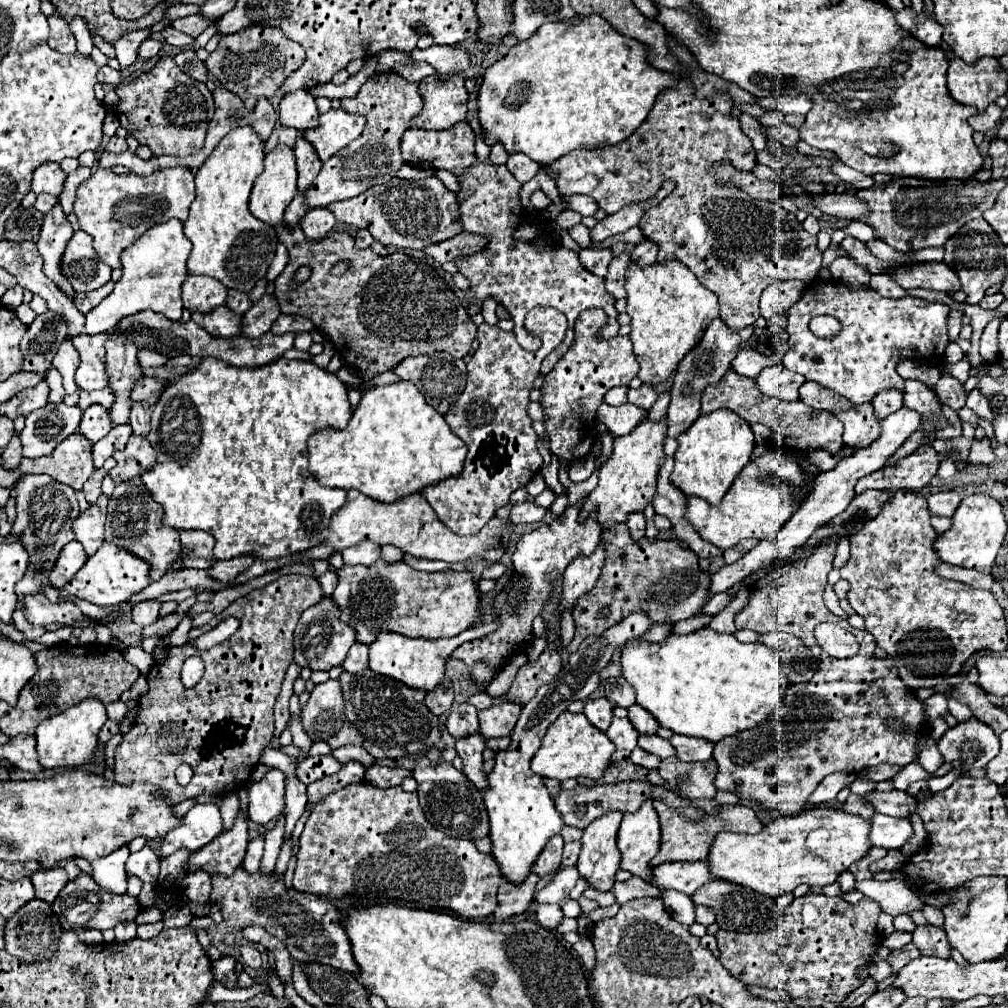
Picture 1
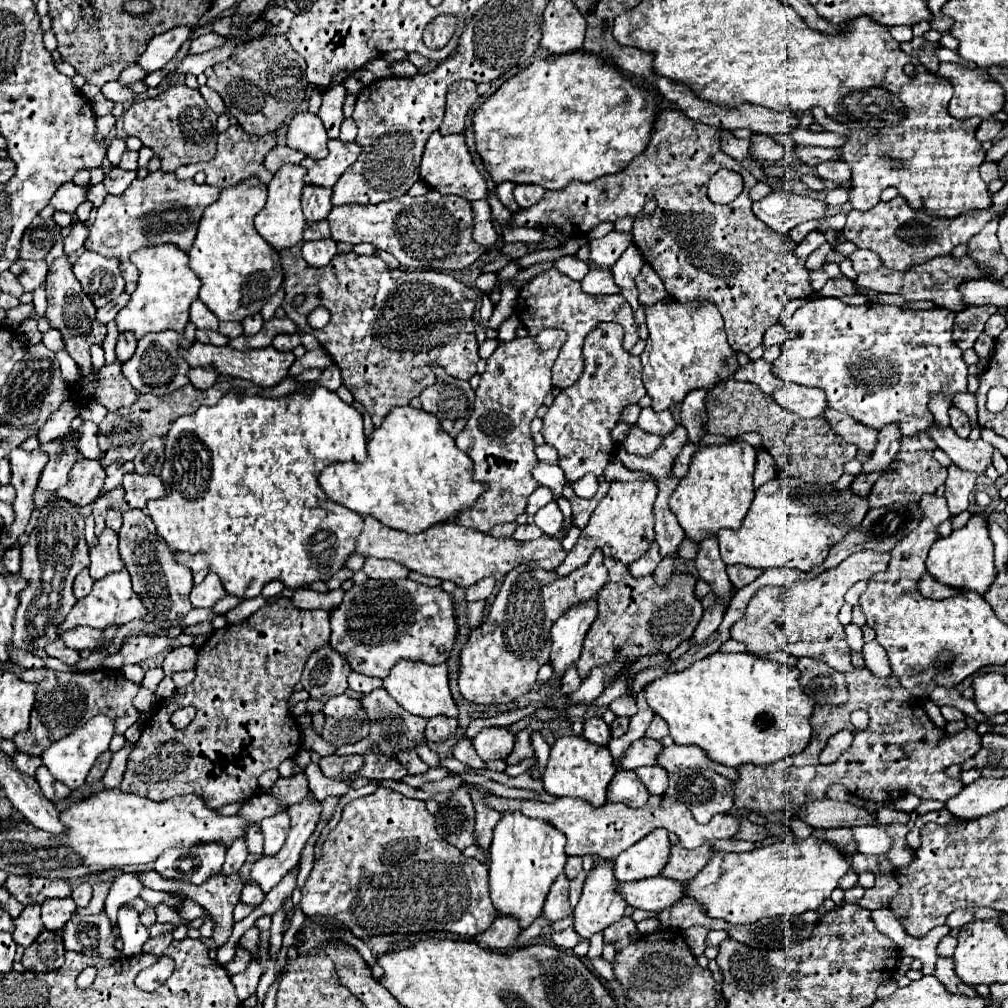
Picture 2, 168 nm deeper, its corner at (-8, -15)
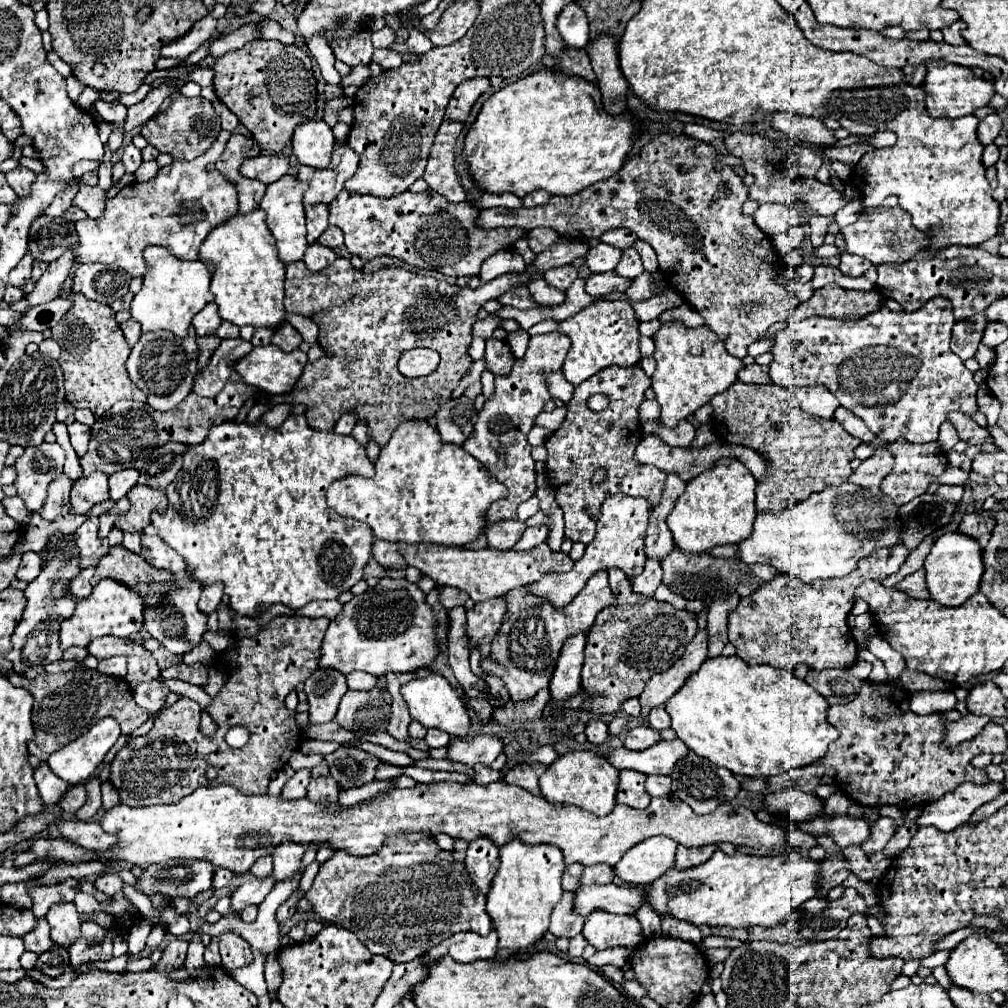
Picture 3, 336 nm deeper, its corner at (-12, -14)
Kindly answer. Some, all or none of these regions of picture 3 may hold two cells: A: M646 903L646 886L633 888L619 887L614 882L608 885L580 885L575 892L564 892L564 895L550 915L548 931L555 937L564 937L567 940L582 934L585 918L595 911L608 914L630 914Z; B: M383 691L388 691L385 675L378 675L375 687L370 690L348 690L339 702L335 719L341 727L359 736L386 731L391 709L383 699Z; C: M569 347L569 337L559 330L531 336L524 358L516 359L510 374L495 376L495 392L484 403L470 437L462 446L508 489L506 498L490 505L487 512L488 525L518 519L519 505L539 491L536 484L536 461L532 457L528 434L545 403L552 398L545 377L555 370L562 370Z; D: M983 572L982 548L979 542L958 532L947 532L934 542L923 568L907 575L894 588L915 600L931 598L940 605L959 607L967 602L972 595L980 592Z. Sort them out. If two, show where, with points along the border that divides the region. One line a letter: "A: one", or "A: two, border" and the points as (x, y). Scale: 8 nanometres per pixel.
A: two, border (574, 892), (571, 900), (571, 909), (574, 913), (584, 918)
B: one
C: one
D: two, border (923, 568), (924, 583), (930, 597)

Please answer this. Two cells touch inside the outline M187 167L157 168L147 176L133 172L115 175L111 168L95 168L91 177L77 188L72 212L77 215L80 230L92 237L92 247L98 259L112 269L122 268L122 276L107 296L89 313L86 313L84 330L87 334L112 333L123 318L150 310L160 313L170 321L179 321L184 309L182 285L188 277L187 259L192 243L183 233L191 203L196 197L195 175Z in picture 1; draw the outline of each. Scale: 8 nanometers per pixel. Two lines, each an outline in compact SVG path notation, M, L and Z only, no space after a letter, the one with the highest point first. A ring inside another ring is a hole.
M182 166L157 168L154 173L143 176L133 172L115 175L111 168L93 169L91 177L77 188L76 201L72 212L77 215L80 230L85 231L92 237L92 247L95 249L98 259L112 269L122 268L120 259L122 251L151 227L173 218L181 222L186 221L190 205L196 197L195 175L191 171L191 169Z
M174 218L165 223L159 223L122 251L121 279L99 304L86 313L84 330L87 334L110 334L123 318L146 310L160 313L170 321L180 320L184 309L182 285L188 277L186 266L192 249L191 241L183 233L183 225L184 222Z

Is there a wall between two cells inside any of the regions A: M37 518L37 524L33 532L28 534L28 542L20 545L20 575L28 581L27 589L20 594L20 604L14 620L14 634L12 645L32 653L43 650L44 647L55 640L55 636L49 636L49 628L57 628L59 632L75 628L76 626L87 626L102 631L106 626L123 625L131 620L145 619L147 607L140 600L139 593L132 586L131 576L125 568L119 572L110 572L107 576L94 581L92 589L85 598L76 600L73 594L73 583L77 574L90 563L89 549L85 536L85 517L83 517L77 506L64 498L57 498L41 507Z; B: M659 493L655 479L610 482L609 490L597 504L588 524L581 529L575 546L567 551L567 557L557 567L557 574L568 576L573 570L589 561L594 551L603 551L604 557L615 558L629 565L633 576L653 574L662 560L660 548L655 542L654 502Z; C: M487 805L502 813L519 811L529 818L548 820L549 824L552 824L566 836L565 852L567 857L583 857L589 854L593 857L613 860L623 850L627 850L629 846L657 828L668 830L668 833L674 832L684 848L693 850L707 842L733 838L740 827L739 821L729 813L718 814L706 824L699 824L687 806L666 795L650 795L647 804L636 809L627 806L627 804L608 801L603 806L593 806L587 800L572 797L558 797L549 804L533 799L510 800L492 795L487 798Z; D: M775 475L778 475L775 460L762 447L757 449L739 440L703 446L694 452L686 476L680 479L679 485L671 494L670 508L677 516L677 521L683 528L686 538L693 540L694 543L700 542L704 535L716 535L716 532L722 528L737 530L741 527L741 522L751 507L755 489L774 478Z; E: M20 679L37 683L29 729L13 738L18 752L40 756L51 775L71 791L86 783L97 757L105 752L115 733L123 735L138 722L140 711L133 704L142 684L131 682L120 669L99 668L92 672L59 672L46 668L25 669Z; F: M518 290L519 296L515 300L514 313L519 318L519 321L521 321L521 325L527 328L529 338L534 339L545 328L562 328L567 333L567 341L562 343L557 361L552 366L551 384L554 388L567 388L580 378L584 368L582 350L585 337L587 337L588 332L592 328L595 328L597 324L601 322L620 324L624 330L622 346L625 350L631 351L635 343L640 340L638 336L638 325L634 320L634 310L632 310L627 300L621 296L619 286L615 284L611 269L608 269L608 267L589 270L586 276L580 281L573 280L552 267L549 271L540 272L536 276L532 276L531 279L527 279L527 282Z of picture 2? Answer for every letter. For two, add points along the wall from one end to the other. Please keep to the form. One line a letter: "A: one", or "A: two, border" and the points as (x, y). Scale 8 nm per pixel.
A: two, border (78, 601), (58, 624), (58, 627)
B: two, border (654, 540), (642, 554), (629, 565)
C: one
D: two, border (758, 449), (753, 473), (753, 486), (755, 488)
E: two, border (116, 732), (108, 717), (99, 713), (67, 735), (56, 739), (39, 755)
F: two, border (580, 281), (581, 288), (586, 293), (619, 293)

